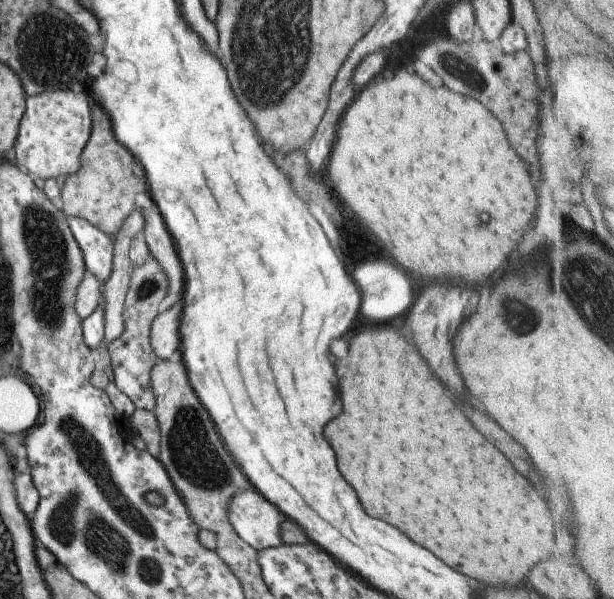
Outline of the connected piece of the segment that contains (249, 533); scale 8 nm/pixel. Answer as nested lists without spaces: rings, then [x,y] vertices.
[[[254,489],[238,491],[238,493],[232,495],[230,505],[228,505],[228,521],[232,523],[232,527],[234,527],[238,537],[258,551],[282,544],[280,525],[284,521],[284,515]]]

